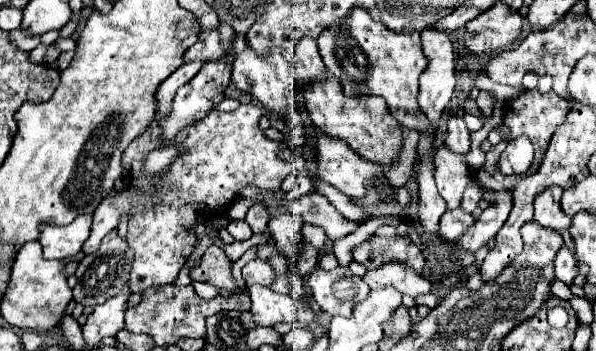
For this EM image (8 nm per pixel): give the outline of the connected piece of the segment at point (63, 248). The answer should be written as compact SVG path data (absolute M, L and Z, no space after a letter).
M92 214L76 216L66 226L40 226L40 244L44 248L44 258L48 260L64 260L76 256L82 250L92 226Z

